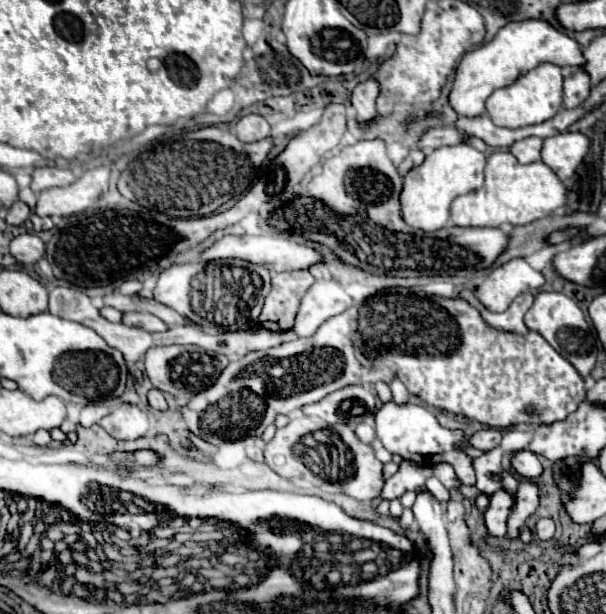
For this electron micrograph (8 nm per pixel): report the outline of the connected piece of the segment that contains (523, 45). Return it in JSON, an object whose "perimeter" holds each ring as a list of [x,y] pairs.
{"perimeter":[[[542,20],[510,22],[494,36],[494,40],[474,48],[472,52],[466,52],[466,56],[456,68],[448,102],[458,116],[478,118],[486,112],[484,100],[494,90],[514,84],[520,76],[524,76],[526,72],[534,70],[544,62],[550,62],[556,66],[582,66],[586,60],[582,56],[580,44],[574,38],[550,26],[548,22],[542,22]]]}

